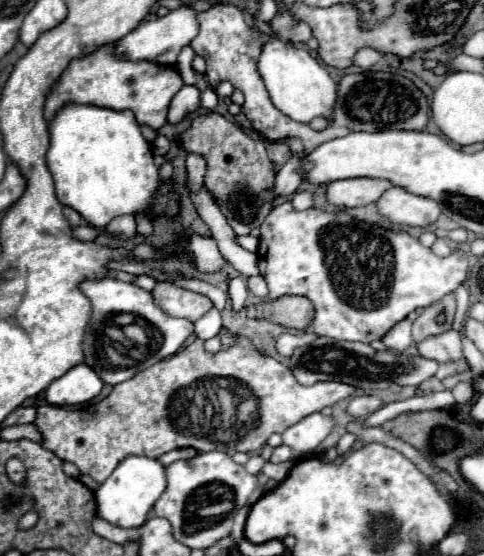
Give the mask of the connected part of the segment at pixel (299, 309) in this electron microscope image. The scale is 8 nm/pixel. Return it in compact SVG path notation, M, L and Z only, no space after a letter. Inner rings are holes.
M282 296L274 302L262 302L248 308L250 318L266 318L286 328L306 330L314 318L314 306L304 296Z

